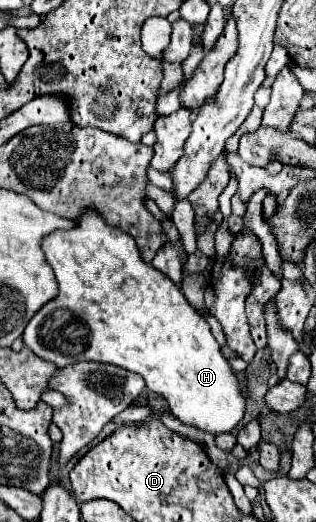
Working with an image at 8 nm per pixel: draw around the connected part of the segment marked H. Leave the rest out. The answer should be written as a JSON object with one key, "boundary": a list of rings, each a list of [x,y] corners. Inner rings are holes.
{"boundary":[[[86,211],[78,219],[78,227],[54,231],[44,237],[42,249],[46,261],[56,273],[60,293],[26,325],[22,339],[28,349],[60,369],[78,361],[102,361],[138,373],[150,391],[168,401],[170,413],[178,421],[200,431],[220,435],[230,433],[240,423],[246,409],[242,385],[230,363],[222,357],[220,345],[210,333],[208,321],[186,301],[178,285],[142,261],[138,247],[126,233],[108,227],[98,213]]]}

